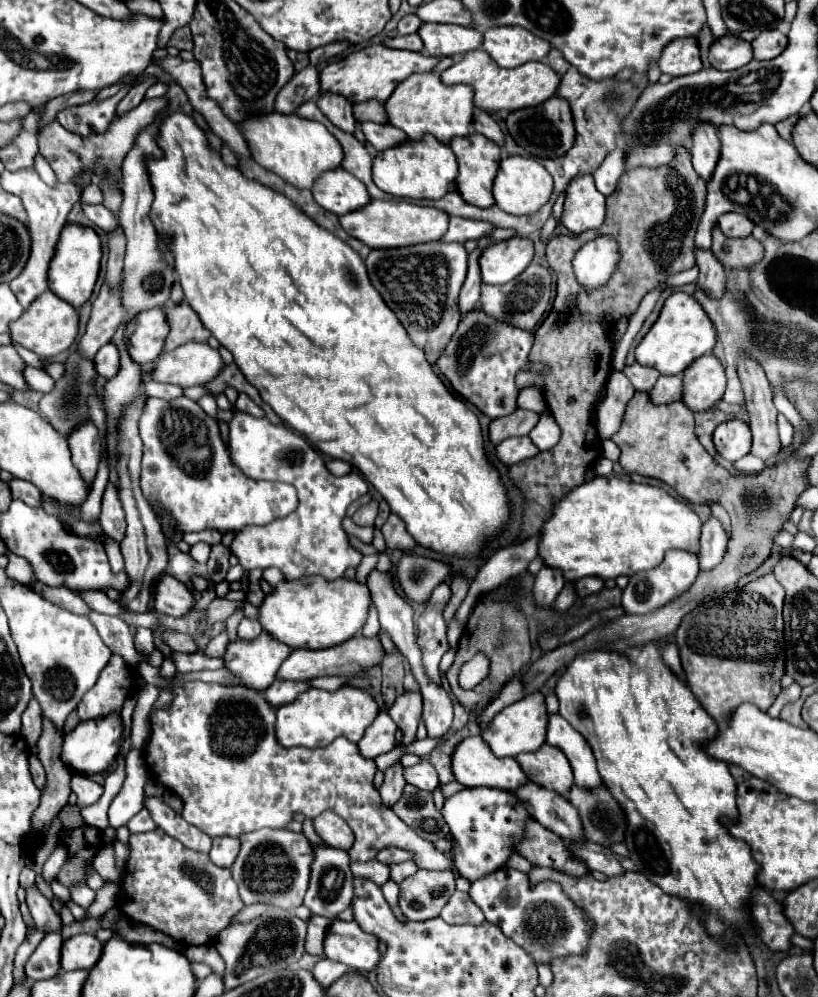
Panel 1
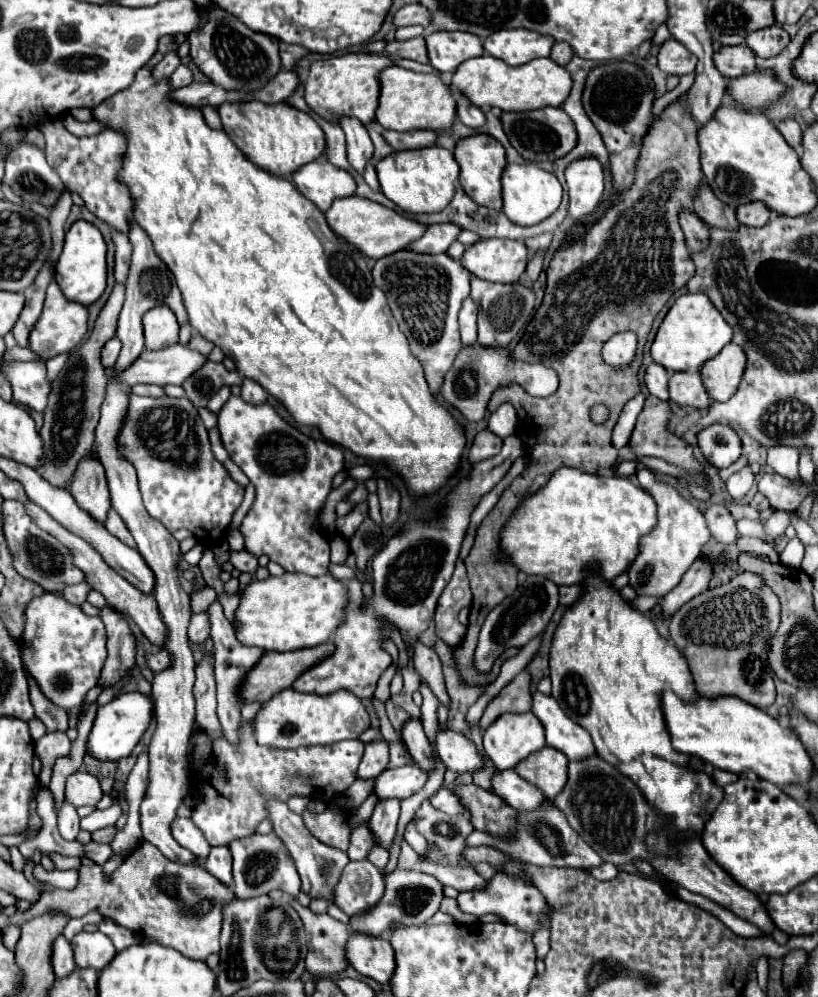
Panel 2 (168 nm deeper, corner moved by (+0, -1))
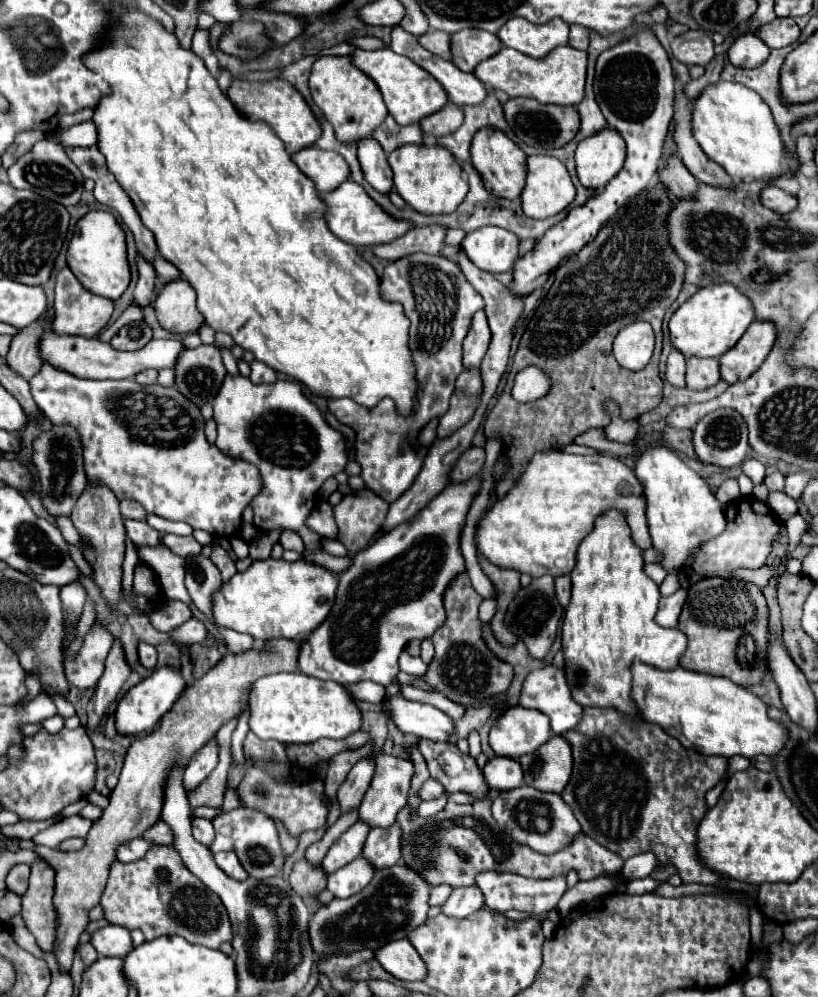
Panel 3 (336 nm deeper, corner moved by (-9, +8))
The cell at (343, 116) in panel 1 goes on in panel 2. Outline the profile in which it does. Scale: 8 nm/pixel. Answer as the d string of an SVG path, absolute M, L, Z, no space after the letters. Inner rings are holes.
M344 118L340 122L344 134L346 134L346 150L348 150L348 162L358 174L364 174L368 162L372 160L374 146L368 136L368 130L354 118Z

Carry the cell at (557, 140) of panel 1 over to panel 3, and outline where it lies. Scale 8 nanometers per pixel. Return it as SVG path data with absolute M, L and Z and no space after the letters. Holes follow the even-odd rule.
M509 99L503 105L505 119L515 133L517 139L521 139L527 145L543 147L543 149L555 149L567 145L579 131L579 113L575 107L561 107L561 105L543 105L533 99Z

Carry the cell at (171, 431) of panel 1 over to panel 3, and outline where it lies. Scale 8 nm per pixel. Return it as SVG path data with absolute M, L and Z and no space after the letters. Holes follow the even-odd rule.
M43 363L37 375L29 379L31 395L37 407L51 423L69 423L77 427L83 443L85 473L91 483L109 485L119 499L139 501L147 513L169 521L185 521L193 529L203 529L217 537L231 537L239 531L241 511L261 491L261 475L255 465L223 455L203 433L205 419L201 409L191 403L177 387L137 385L135 379L91 381L79 379L63 369Z

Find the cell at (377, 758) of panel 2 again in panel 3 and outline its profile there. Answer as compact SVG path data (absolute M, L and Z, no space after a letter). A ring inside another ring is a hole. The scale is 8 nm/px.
M363 757L353 765L353 769L347 775L347 781L337 791L341 813L345 813L353 807L359 807L361 797L365 795L367 787L373 781L373 775L375 775L375 759L373 757Z

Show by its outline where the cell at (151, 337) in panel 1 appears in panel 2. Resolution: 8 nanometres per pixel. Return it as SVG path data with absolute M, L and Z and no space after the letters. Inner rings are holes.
M156 306L144 316L144 336L148 350L162 350L178 344L178 322L168 306Z

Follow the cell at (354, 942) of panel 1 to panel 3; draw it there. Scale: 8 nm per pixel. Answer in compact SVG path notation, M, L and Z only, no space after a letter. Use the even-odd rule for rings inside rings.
M407 939L391 941L375 951L375 959L385 971L401 981L421 981L425 977L425 963Z

